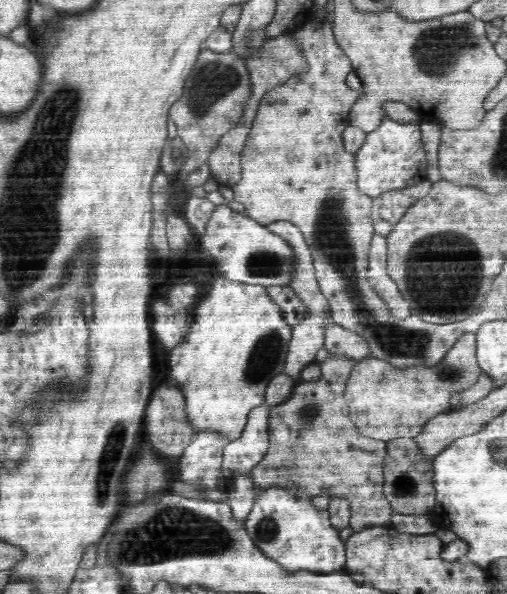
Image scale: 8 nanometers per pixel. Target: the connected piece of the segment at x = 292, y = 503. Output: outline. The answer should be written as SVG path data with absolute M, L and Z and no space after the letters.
M271 483L256 492L253 507L244 521L248 535L267 556L278 559L289 570L316 573L345 571L346 542L331 524L328 510L313 504L312 497L299 495L290 484Z

